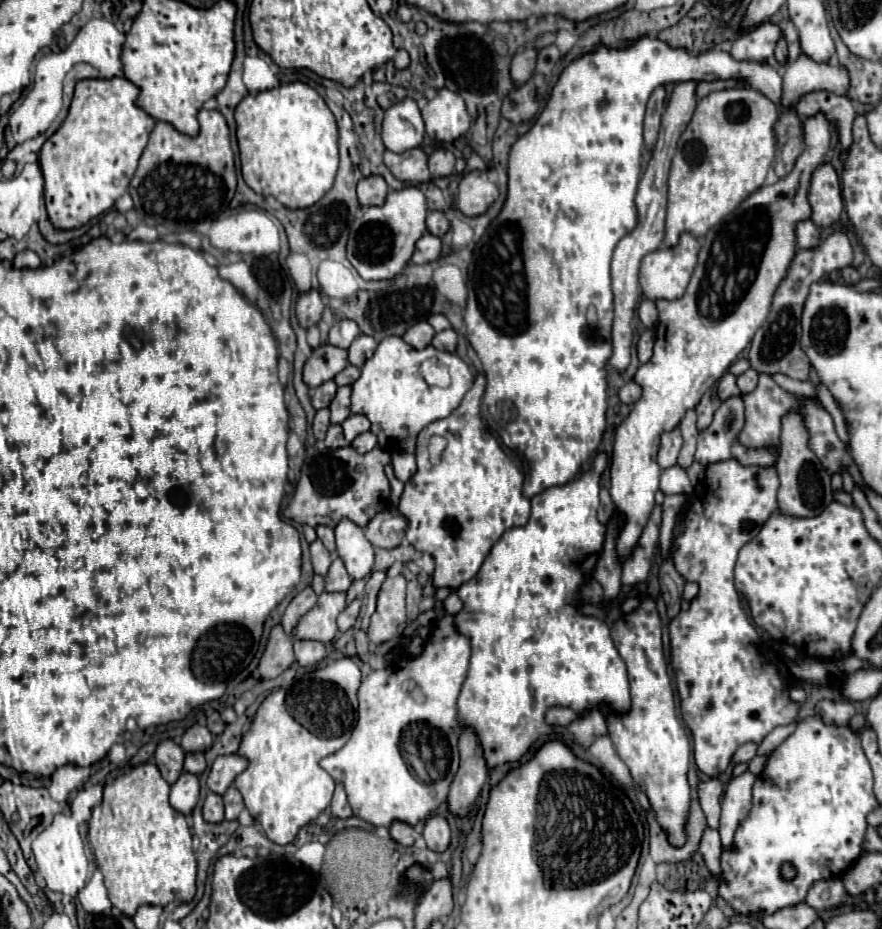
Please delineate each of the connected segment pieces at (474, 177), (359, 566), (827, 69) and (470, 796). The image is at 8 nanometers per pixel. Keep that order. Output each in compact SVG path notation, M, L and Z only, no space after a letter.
M473 170L463 176L455 194L455 208L465 216L479 216L495 202L499 190L493 182L489 182L487 172Z
M341 520L335 528L335 540L337 556L343 560L349 576L353 580L365 578L373 568L375 548L363 536L363 530L349 520Z
M801 54L795 62L787 64L781 70L781 78L783 78L783 96L781 96L781 116L775 122L775 134L779 140L783 140L783 136L787 134L789 126L797 126L801 128L801 118L795 112L795 104L809 92L817 92L817 90L829 90L835 94L845 94L849 80L847 80L847 72L841 66L833 66L833 64L819 64L813 62L811 58L807 58L805 54Z
M463 726L463 732L459 736L459 752L461 764L451 784L447 804L451 812L463 816L473 806L475 798L481 792L481 786L487 780L487 762L475 728Z

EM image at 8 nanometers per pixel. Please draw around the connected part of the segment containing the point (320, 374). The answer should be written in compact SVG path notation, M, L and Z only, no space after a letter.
M323 344L313 350L311 358L305 362L303 368L303 382L309 388L317 388L327 380L333 380L347 366L347 350Z

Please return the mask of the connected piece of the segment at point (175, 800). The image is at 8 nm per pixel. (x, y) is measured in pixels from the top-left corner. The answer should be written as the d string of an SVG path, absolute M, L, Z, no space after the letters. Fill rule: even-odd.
M181 772L179 780L171 786L169 804L181 814L191 814L197 800L199 800L199 780L197 780L197 776L189 774L189 772Z

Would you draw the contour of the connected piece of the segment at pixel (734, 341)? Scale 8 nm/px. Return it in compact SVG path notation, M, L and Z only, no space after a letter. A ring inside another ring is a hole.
M823 114L803 122L805 150L797 158L797 166L773 186L755 190L729 216L715 224L701 240L699 264L689 286L679 300L659 300L659 324L655 328L655 350L647 364L641 364L635 382L643 394L635 402L631 414L615 432L611 456L611 498L617 512L627 516L617 536L617 552L627 558L637 546L641 530L655 506L661 468L657 464L659 436L673 430L685 412L695 408L701 396L727 372L729 364L753 340L765 322L773 292L777 290L785 270L795 254L795 224L811 216L805 190L813 170L825 162L829 150L831 124ZM791 230L791 234L789 234Z

